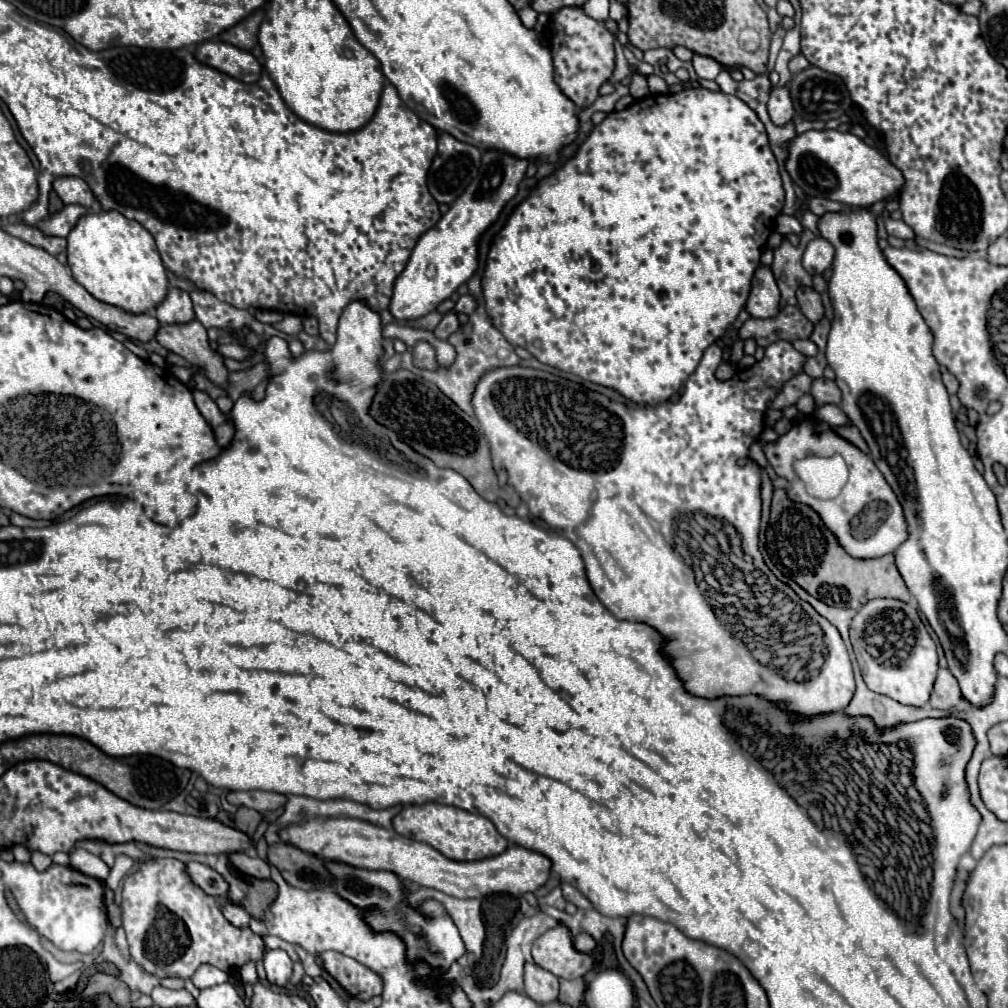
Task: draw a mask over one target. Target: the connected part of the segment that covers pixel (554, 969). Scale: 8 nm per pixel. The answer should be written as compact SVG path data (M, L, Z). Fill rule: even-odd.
M563 924L539 936L533 944L531 954L537 966L549 970L551 974L557 974L559 978L569 978L569 980L585 976L593 966L591 956L581 954L573 948L569 930Z

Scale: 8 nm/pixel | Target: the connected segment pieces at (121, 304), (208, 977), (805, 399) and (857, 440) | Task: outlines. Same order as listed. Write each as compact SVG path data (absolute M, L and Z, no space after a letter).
M109 210L101 214L85 214L77 226L67 236L67 262L73 272L73 278L93 294L93 298L101 302L109 302L111 306L117 306L121 310L129 310L129 314L143 314L147 310L153 310L161 298L169 292L169 280L167 270L163 266L163 260L157 252L153 236L133 220L127 220L123 214Z
M203 964L203 966L197 968L197 972L193 974L191 980L193 980L193 984L195 984L199 990L203 990L203 988L211 988L211 986L215 986L215 984L227 982L227 980L229 980L229 974L223 972L223 970L219 970L219 968L215 968L215 966Z
M807 393L804 394L797 402L797 409L804 415L811 415L816 409L816 405L812 396Z
M847 426L847 428L835 428L835 432L839 434L839 436L843 436L845 440L849 440L851 444L855 444L859 450L863 450L865 454L869 454L869 448L867 448L867 444L865 444L865 440L861 438L861 434L859 434L859 430L855 428L855 426Z

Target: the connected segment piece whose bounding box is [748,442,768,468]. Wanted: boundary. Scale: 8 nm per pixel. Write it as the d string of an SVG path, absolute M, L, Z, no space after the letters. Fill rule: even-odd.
M754 442L750 448L748 457L755 461L761 468L768 466L767 459L765 458L765 454L761 448L761 445L758 442Z

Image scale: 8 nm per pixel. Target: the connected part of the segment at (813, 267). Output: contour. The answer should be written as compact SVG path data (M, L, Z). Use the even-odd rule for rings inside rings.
M815 238L815 240L811 240L809 246L805 248L803 268L805 268L811 276L823 274L827 268L831 268L833 256L835 256L835 248L833 248L827 240Z

